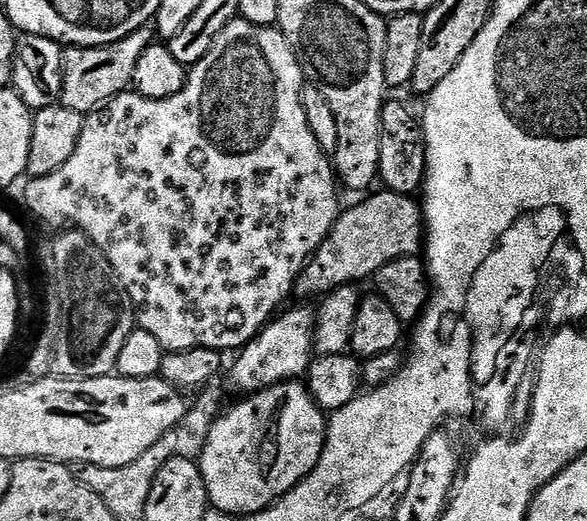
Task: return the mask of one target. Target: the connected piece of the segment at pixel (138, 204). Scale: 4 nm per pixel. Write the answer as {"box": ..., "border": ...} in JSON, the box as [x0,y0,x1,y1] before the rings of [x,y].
{"box":[23,19,341,351],"border":[[[242,19],[230,21],[215,37],[201,60],[190,66],[187,83],[181,92],[165,99],[149,99],[134,91],[118,93],[102,109],[84,120],[77,151],[69,163],[55,173],[28,180],[23,197],[41,220],[51,225],[68,221],[75,225],[71,227],[84,233],[102,251],[115,269],[115,275],[133,306],[138,328],[149,331],[149,335],[161,343],[164,351],[242,350],[284,308],[283,300],[292,296],[296,279],[313,254],[323,246],[324,239],[331,234],[341,212],[340,190],[337,188],[332,158],[317,143],[313,131],[309,129],[309,119],[305,117],[304,84],[303,66],[278,28],[254,25]]]}

